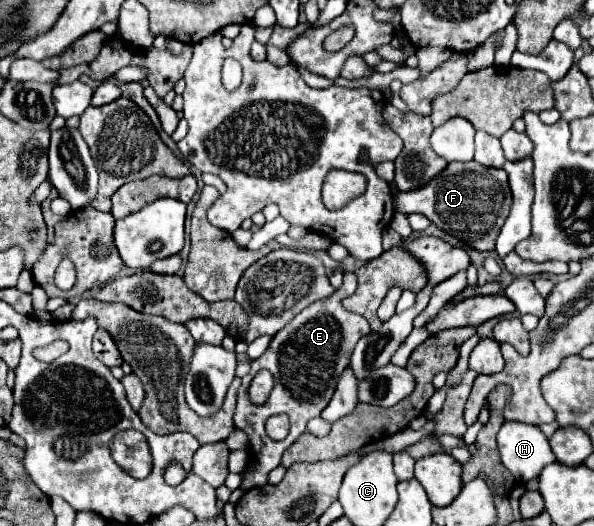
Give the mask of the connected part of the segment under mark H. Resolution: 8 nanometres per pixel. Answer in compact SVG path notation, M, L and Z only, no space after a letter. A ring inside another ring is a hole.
M522 422L502 424L498 432L498 452L500 462L522 484L536 478L546 464L552 464L556 460L542 430L538 426Z

